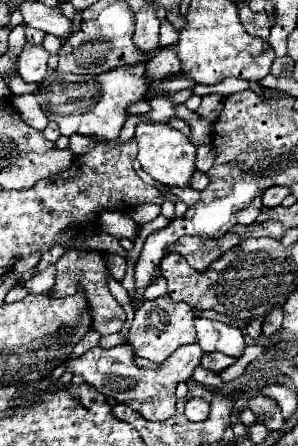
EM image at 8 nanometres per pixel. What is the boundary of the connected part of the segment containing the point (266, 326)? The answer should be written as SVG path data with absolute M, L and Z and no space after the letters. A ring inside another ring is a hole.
M276 308L276 310L272 310L272 312L268 312L264 316L262 330L264 330L264 334L272 334L272 332L276 332L280 328L280 324L282 324L282 310Z

